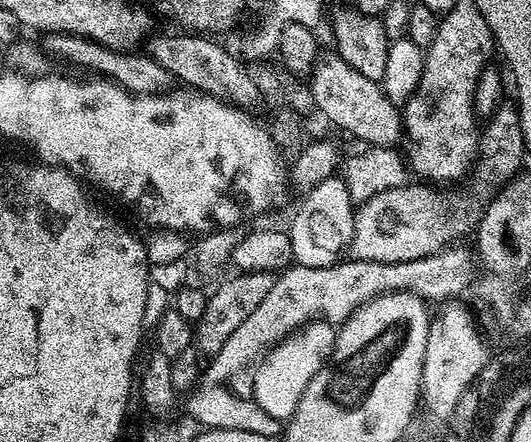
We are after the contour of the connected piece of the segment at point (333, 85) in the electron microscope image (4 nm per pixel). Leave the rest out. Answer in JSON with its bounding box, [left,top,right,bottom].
[307,52,404,147]

